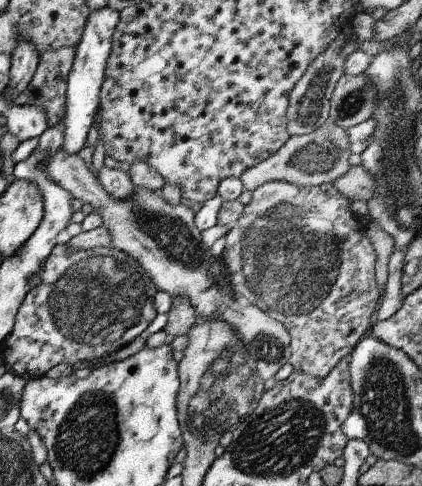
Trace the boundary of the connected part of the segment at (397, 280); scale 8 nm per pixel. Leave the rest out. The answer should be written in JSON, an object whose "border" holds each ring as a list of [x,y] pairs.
{"border":[[[395,248],[388,264],[388,282],[386,282],[386,288],[382,292],[383,294],[377,310],[377,320],[380,322],[392,318],[404,304],[405,297],[402,294],[401,282],[404,260],[405,252]]]}

